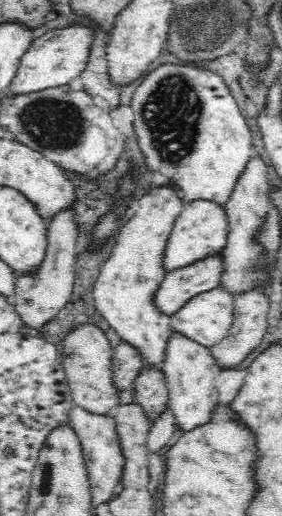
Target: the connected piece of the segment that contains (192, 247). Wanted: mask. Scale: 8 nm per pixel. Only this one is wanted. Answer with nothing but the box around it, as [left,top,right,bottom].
[161,200,226,271]

